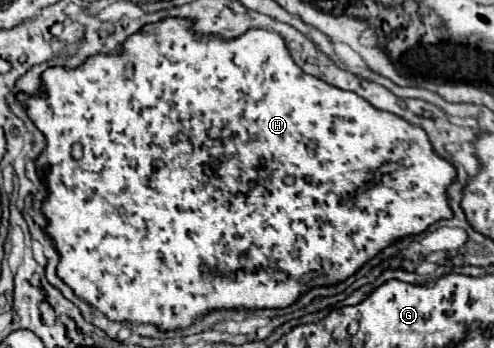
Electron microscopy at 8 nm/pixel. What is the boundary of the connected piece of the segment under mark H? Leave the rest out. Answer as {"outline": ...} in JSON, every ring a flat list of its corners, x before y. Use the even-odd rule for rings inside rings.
{"outline":[[172,16,170,20,158,20,158,24,146,24,142,32,128,36,114,54,94,54,76,68,46,68,40,74,40,84,46,96,18,92,16,100,24,104,28,118,46,138,46,148,36,158,36,170,48,188,48,196,42,202,42,214,46,218,44,232,54,240,56,252,60,254,56,274,78,298,98,308,112,322,156,324,158,330,170,332,188,328,194,320,212,310,288,308,316,286,344,282,396,240,422,234,434,222,454,216,448,204,448,186,456,180,456,168,430,148,426,132,392,112,374,108,356,92,334,88,332,84,302,72,302,68,294,64,286,40,278,32,266,28,250,28,250,32,234,36,234,40,222,40,222,36,198,36,190,28,190,20],[250,134,256,136,254,142,250,141],[310,140,316,140,314,156,308,156,306,150],[76,142,82,144,84,156,82,160,72,162,70,152],[214,156,222,156,218,174,210,174,208,170,208,162,212,162],[154,158,164,158,166,166,154,170],[248,180,256,180,256,188,246,196],[204,252,216,252,216,266,210,268,210,262,204,260]]}

